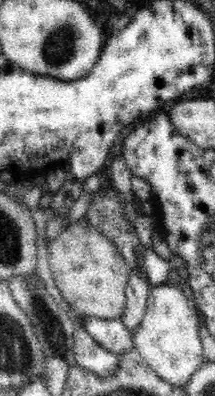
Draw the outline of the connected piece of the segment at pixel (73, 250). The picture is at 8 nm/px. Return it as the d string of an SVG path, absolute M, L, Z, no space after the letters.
M84 220L72 223L48 241L48 250L52 277L72 309L88 318L121 320L121 313L126 309L125 288L131 267L98 225Z

